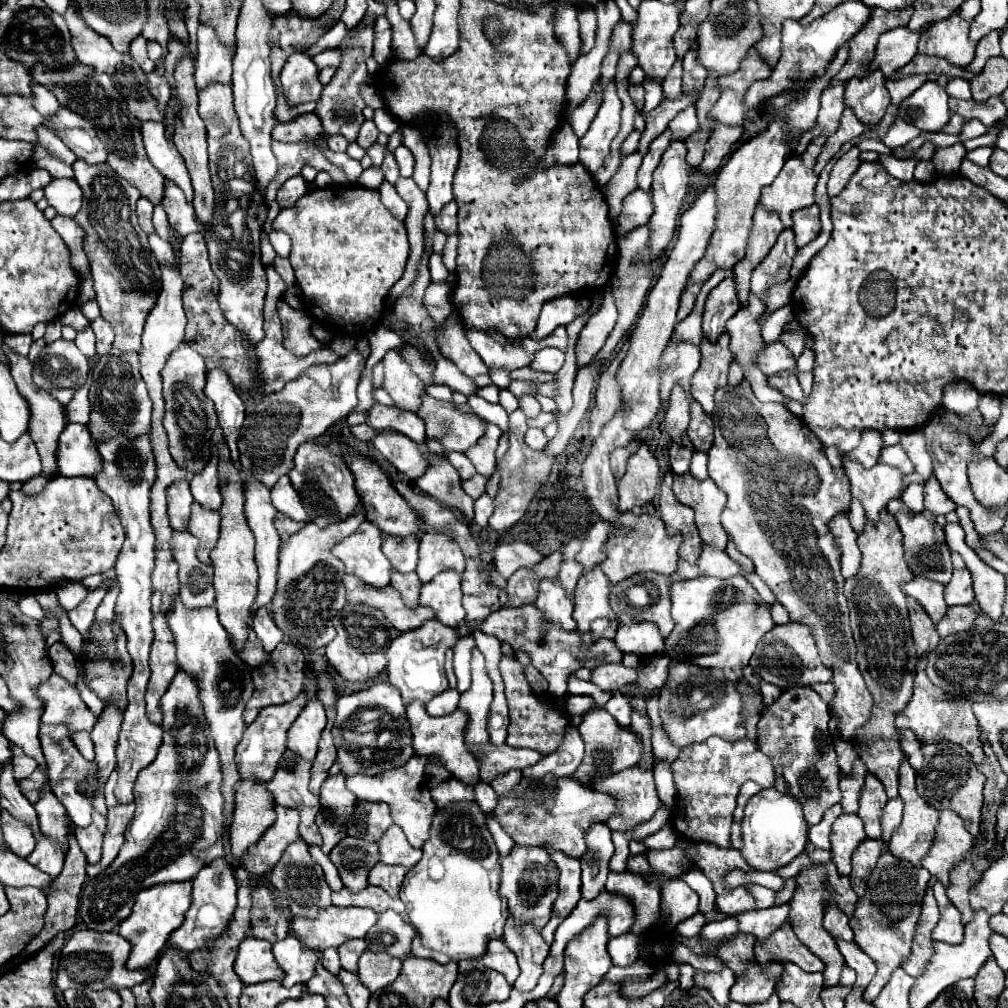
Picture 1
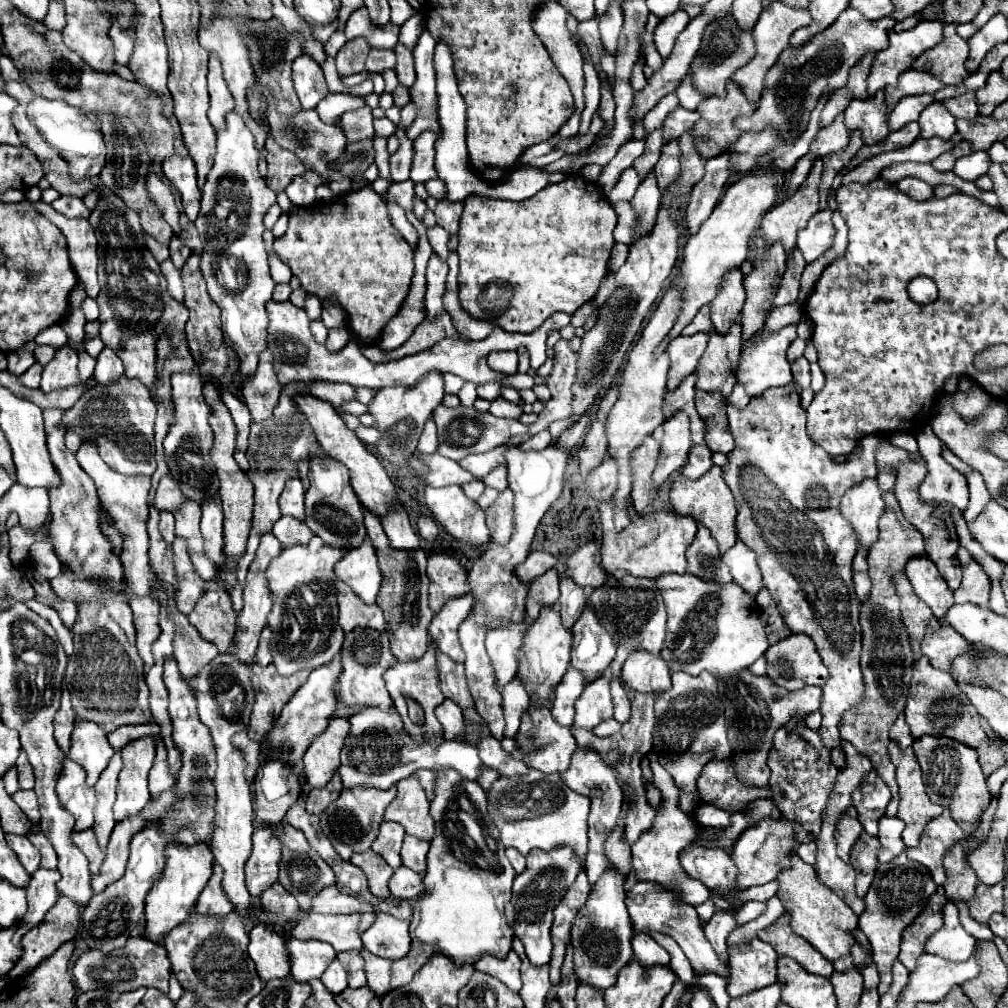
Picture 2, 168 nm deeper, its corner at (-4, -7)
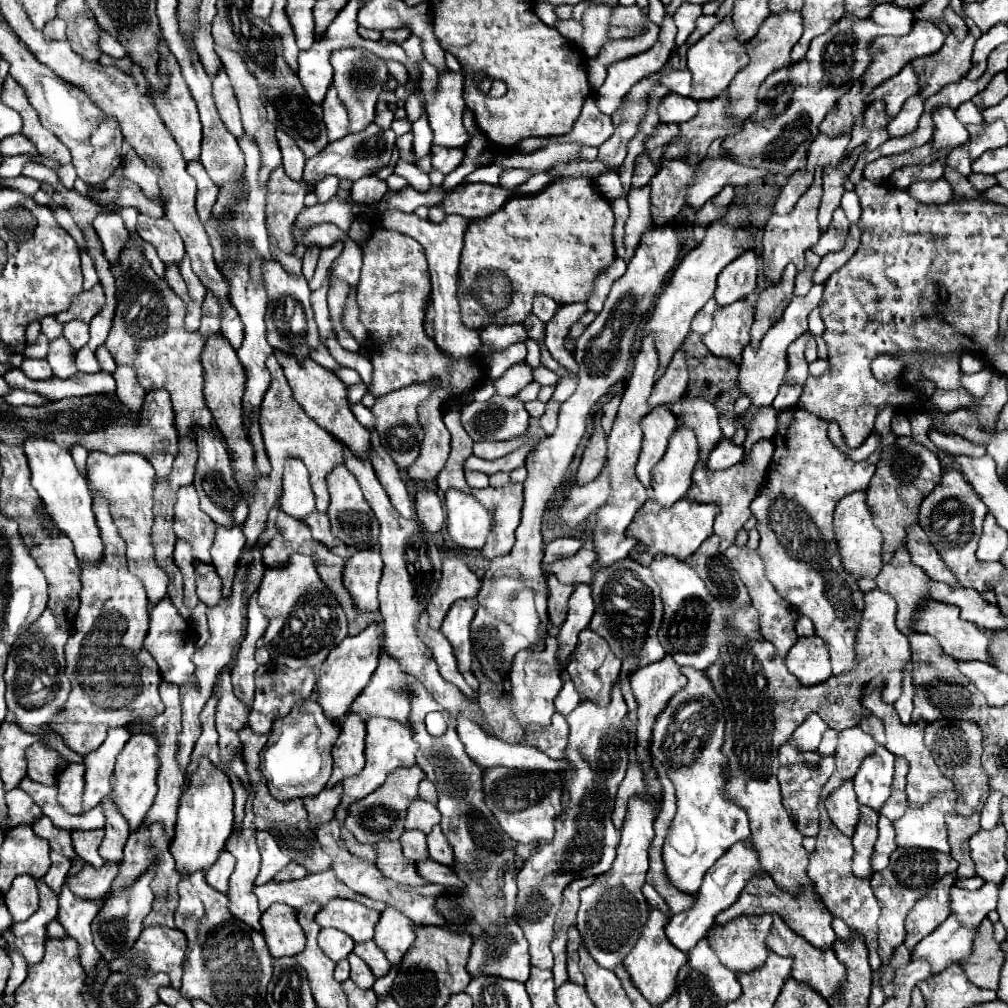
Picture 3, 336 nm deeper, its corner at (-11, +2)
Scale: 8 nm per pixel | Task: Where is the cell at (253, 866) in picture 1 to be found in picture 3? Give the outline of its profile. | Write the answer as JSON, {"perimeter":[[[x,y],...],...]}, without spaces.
{"perimeter":[[[258,831],[256,839],[258,839],[260,855],[262,855],[262,867],[256,877],[256,885],[264,885],[272,881],[274,875],[290,863],[290,859],[280,851],[276,839],[268,831]]]}

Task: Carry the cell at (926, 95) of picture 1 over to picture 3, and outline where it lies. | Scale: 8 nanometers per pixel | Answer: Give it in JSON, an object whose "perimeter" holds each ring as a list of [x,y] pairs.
{"perimeter":[[[938,107],[934,109],[932,119],[934,119],[934,137],[932,137],[934,149],[942,149],[942,147],[952,149],[964,145],[970,139],[966,127],[956,119],[954,109]]]}

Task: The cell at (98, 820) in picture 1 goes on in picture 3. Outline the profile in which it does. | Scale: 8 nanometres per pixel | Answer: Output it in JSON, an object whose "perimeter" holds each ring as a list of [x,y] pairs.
{"perimeter":[[[92,829],[92,831],[70,831],[72,835],[72,845],[74,851],[80,853],[78,857],[82,857],[86,863],[90,863],[92,867],[102,867],[104,861],[98,855],[98,845],[104,839],[104,829]]]}

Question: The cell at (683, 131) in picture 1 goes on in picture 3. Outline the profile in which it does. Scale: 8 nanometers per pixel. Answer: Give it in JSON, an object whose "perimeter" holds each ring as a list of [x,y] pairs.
{"perimeter":[[[668,93],[660,107],[658,115],[662,123],[684,123],[698,113],[698,101],[692,97],[680,97],[678,93]]]}

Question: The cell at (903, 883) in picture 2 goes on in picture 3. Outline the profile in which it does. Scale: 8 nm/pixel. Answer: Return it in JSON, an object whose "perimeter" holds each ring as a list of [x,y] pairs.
{"perimeter":[[[912,847],[912,849],[896,849],[890,857],[888,869],[876,871],[872,875],[870,885],[872,885],[872,891],[878,899],[878,905],[882,909],[880,919],[878,919],[878,929],[880,929],[880,937],[878,937],[880,949],[878,949],[878,953],[880,953],[882,965],[888,965],[894,949],[904,943],[904,937],[906,937],[904,919],[906,919],[908,911],[916,905],[916,901],[920,901],[920,897],[924,897],[928,893],[930,885],[938,883],[946,873],[956,871],[956,867],[958,867],[958,863],[950,855]]]}

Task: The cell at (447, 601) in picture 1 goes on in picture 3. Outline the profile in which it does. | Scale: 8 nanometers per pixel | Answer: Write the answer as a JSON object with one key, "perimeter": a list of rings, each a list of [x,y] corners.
{"perimeter":[[[456,601],[452,609],[446,613],[440,631],[446,635],[450,645],[454,647],[454,655],[458,659],[458,669],[468,681],[468,685],[476,691],[478,681],[472,675],[472,645],[470,645],[470,623],[474,619],[476,601]]]}

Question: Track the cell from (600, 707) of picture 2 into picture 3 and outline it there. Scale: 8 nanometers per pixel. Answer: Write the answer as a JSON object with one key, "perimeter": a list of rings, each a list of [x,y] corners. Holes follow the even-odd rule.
{"perimeter":[[[612,685],[612,701],[608,705],[596,705],[596,701],[582,701],[572,713],[566,715],[566,721],[570,723],[570,743],[568,743],[568,749],[566,749],[566,759],[570,761],[570,767],[566,771],[562,771],[562,779],[564,779],[562,805],[564,805],[564,811],[562,811],[562,815],[558,815],[554,839],[548,841],[548,843],[536,845],[530,859],[518,871],[518,879],[516,879],[518,881],[518,901],[516,901],[514,921],[522,927],[526,939],[530,943],[530,963],[540,967],[540,969],[552,969],[552,961],[554,961],[552,951],[550,951],[550,943],[554,939],[554,929],[552,927],[554,927],[556,913],[562,905],[564,887],[568,883],[572,883],[574,879],[602,875],[604,871],[610,869],[610,865],[616,857],[620,831],[614,829],[610,815],[612,815],[612,809],[614,809],[614,797],[616,797],[618,785],[624,779],[626,763],[628,763],[628,757],[624,755],[626,745],[628,745],[628,733],[622,725],[622,717],[626,713],[628,713],[628,709],[626,709],[626,703],[622,699],[620,687]],[[580,753],[586,753],[592,763],[586,763],[580,757]]]}

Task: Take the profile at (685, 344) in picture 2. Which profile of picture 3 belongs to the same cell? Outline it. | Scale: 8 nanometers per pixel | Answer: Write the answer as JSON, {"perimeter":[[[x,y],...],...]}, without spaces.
{"perimeter":[[[680,347],[672,361],[668,363],[664,375],[656,381],[652,395],[650,395],[650,405],[670,405],[674,401],[678,401],[684,393],[686,393],[686,385],[688,385],[688,361],[686,361],[686,353],[684,347]]]}

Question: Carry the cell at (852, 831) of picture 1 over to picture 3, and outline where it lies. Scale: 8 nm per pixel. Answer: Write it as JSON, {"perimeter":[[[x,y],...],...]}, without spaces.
{"perimeter":[[[844,781],[844,785],[840,789],[836,789],[832,793],[832,797],[828,797],[824,801],[828,815],[832,819],[832,823],[848,837],[854,835],[856,831],[856,823],[858,823],[858,815],[860,815],[860,803],[856,801],[856,791],[852,781]]]}

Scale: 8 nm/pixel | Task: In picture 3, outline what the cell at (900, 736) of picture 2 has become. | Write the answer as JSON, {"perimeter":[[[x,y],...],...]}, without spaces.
{"perimeter":[[[902,677],[902,695],[900,699],[894,703],[894,709],[900,717],[900,721],[904,725],[910,723],[910,713],[912,713],[912,679],[910,677]]]}

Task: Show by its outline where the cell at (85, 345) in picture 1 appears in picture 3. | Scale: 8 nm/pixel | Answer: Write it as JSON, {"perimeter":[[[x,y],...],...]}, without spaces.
{"perimeter":[[[88,345],[82,347],[82,349],[78,349],[78,353],[76,353],[76,365],[78,365],[78,371],[82,371],[82,373],[96,373],[100,369],[98,359],[96,359],[94,351]]]}

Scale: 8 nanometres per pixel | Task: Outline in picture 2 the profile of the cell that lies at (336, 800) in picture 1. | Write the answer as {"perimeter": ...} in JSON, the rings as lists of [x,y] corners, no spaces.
{"perimeter":[[[393,784],[389,790],[357,788],[357,790],[343,790],[341,796],[329,804],[329,808],[321,814],[321,828],[331,838],[341,858],[349,860],[353,852],[365,852],[371,848],[371,844],[379,834],[385,808],[391,804],[395,796],[397,796],[397,784]]]}

